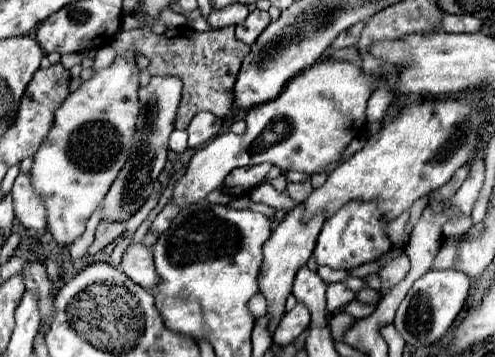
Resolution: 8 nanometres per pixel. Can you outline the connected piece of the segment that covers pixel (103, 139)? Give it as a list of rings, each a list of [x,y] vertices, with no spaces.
[[[129,48],[123,54],[117,54],[111,66],[93,72],[93,76],[89,80],[85,80],[75,92],[71,92],[63,100],[63,104],[55,110],[55,122],[33,156],[31,184],[45,206],[47,226],[53,234],[53,240],[61,248],[71,246],[85,232],[85,224],[87,224],[89,216],[103,202],[113,180],[119,176],[121,168],[125,166],[125,162],[131,154],[135,126],[137,126],[137,118],[141,112],[139,96],[137,96],[139,66],[137,66],[135,58],[137,58],[137,52],[133,48]]]

